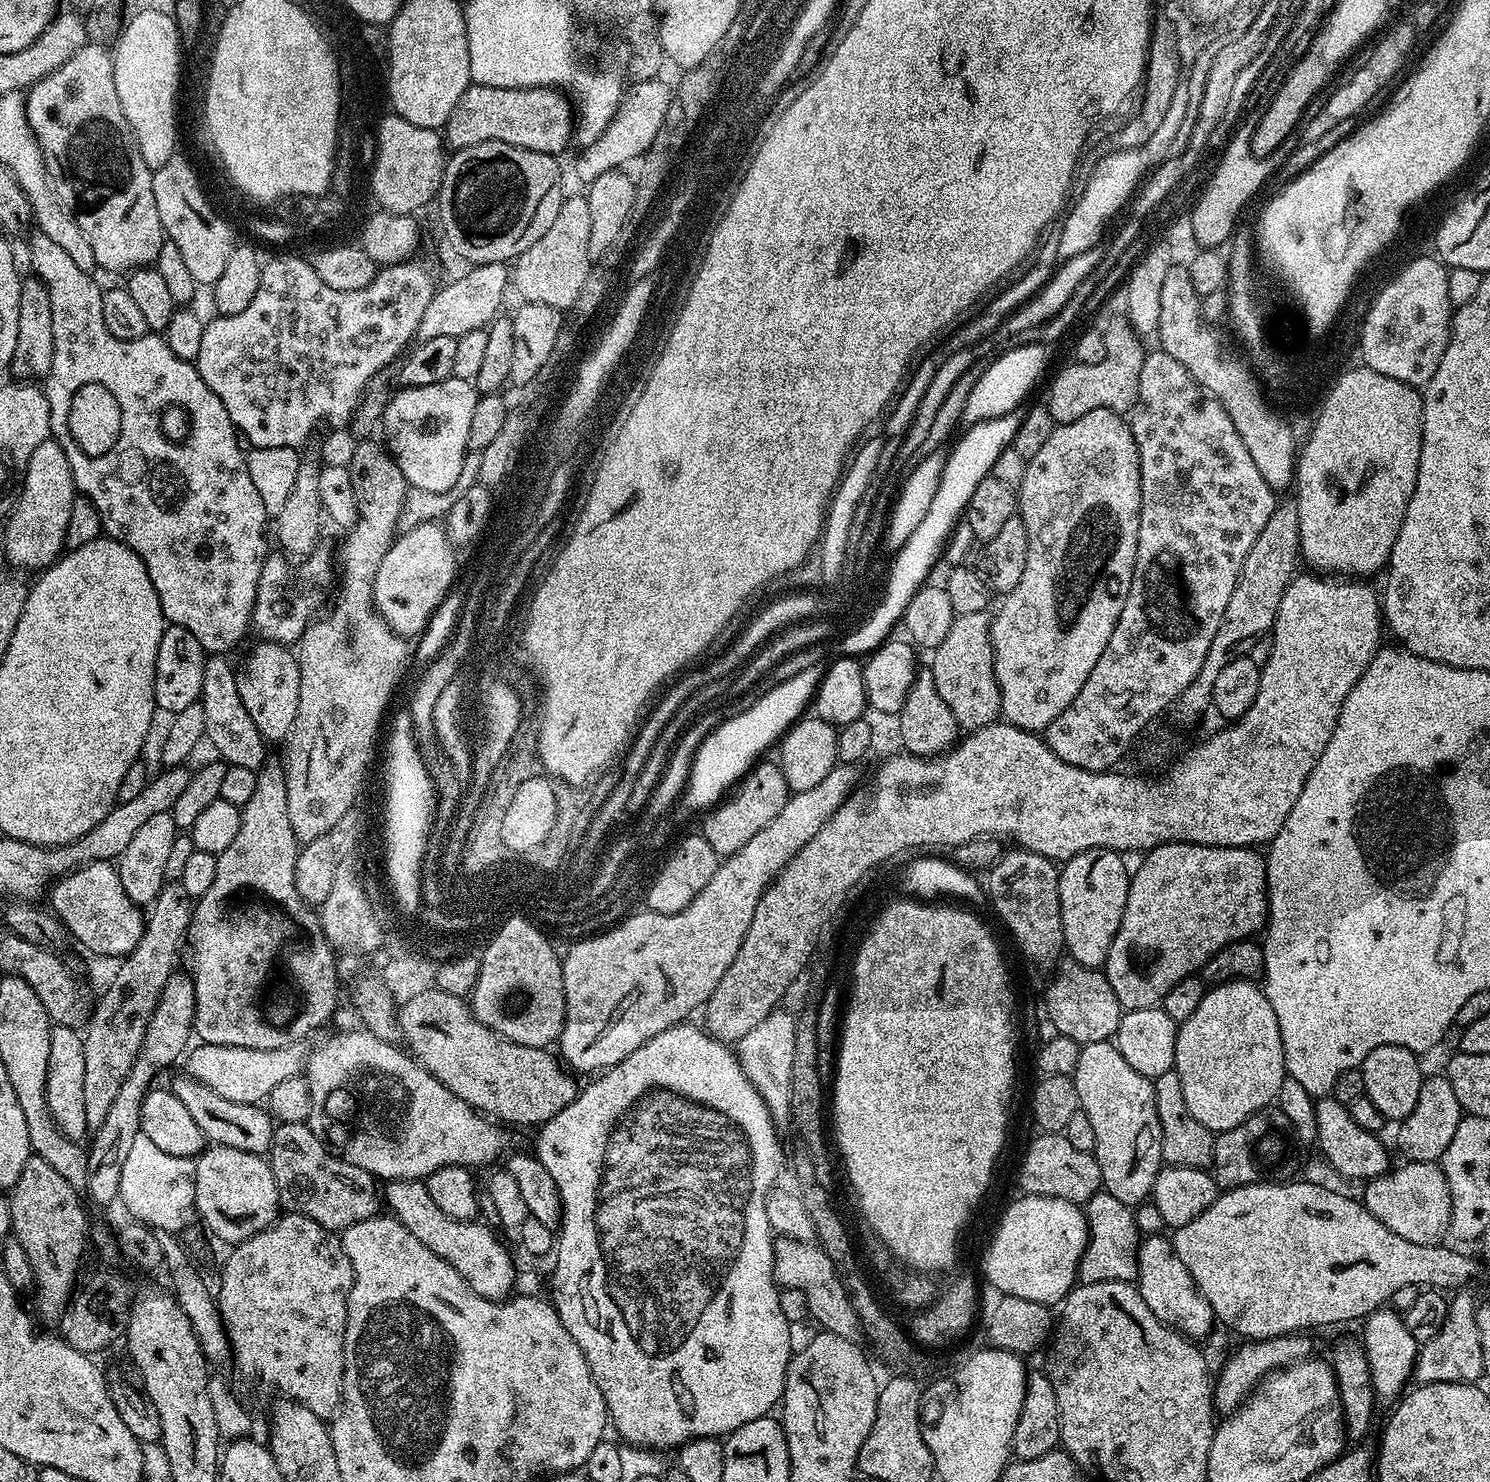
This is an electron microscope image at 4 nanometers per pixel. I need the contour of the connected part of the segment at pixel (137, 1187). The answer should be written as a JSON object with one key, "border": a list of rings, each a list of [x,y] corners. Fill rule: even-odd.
{"border":[[[141,1134],[134,1138],[134,1143],[126,1154],[126,1162],[122,1162],[119,1199],[122,1204],[124,1200],[125,1206],[136,1215],[133,1217],[137,1221],[153,1229],[161,1228],[176,1234],[180,1232],[184,1219],[188,1215],[191,1217],[196,1207],[195,1181],[195,1159],[168,1154]]]}

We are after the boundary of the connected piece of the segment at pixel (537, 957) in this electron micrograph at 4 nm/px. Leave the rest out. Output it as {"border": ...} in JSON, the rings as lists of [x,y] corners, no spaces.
{"border":[[[512,916],[496,932],[496,937],[485,946],[480,956],[480,973],[470,997],[472,1013],[488,1028],[494,1029],[506,1040],[522,1046],[548,1048],[560,1039],[564,1025],[564,970],[561,957],[556,956],[545,933],[531,919]]]}

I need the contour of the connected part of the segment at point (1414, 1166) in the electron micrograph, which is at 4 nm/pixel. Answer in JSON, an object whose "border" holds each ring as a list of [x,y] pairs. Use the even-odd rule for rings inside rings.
{"border":[[[1410,1160],[1401,1165],[1401,1168],[1393,1167],[1363,1185],[1364,1209],[1374,1214],[1374,1218],[1378,1218],[1382,1226],[1406,1238],[1406,1242],[1443,1245],[1444,1235],[1447,1237],[1450,1232],[1452,1217],[1450,1186],[1446,1182],[1446,1174],[1436,1162]]]}

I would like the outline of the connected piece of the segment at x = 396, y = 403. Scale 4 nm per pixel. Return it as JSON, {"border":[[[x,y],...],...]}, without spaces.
{"border":[[[456,376],[430,386],[401,387],[400,392],[392,392],[382,421],[383,439],[387,451],[396,459],[397,466],[408,479],[409,485],[418,490],[451,492],[453,486],[465,475],[464,455],[470,452],[470,421],[474,419],[474,406],[478,393],[471,380],[460,380]]]}

